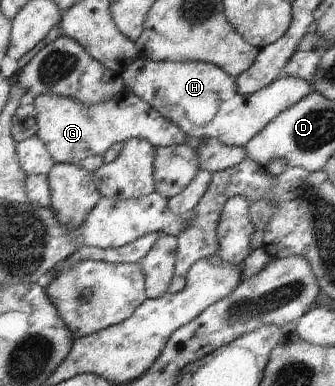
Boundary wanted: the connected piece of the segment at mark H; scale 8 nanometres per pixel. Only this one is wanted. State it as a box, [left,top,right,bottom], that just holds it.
[121,57,310,147]

